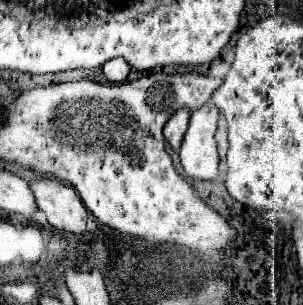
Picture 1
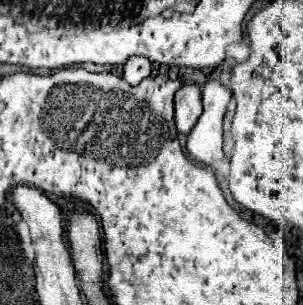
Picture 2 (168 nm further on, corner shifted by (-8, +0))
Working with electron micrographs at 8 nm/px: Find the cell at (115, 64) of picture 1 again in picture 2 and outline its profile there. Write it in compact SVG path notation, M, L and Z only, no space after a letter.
M128 58L124 64L124 80L128 84L140 84L144 78L150 76L152 62L148 58Z

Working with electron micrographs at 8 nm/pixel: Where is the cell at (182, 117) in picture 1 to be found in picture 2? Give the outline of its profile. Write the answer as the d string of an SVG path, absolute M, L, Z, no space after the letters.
M182 84L182 88L174 96L174 108L176 108L178 132L188 134L192 130L194 122L202 114L200 88L196 84Z

